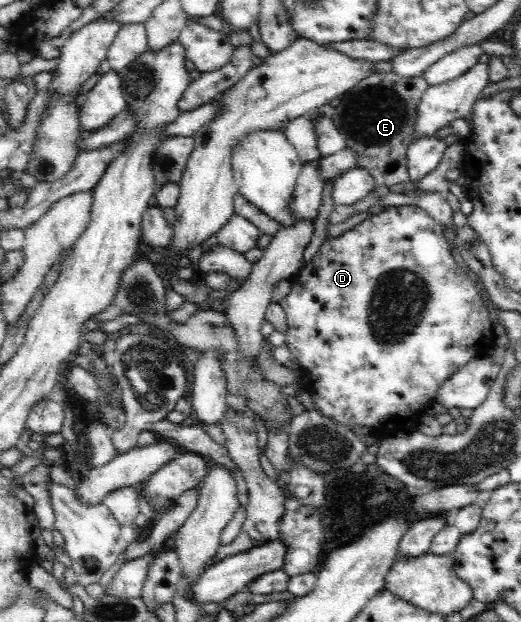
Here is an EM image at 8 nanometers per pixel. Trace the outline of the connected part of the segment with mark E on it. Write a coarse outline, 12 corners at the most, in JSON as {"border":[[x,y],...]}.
{"border":[[376,73],[333,123],[384,191],[410,180],[422,76]]}

